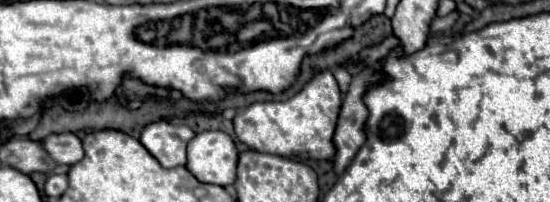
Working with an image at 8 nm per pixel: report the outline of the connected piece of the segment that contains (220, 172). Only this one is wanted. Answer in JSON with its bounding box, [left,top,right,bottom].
[187,132,239,186]

